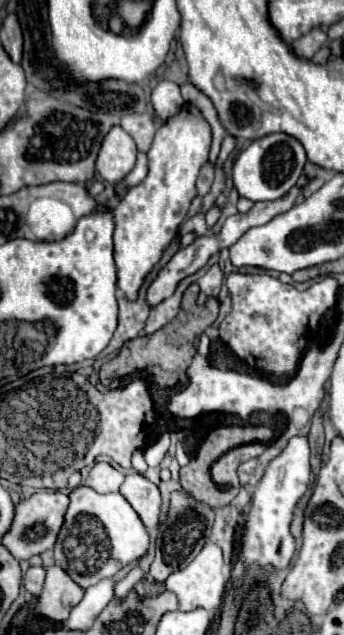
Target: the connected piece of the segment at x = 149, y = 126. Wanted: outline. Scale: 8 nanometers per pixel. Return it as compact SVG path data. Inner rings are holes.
M149 113L123 115L121 117L121 127L133 137L139 151L143 151L143 153L149 151L149 147L153 143L153 135L157 131L157 123L151 119Z

